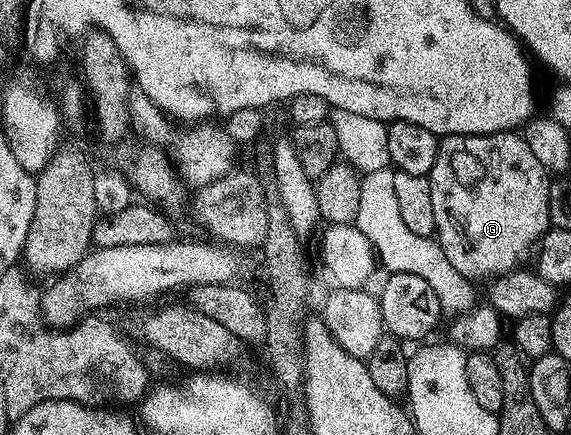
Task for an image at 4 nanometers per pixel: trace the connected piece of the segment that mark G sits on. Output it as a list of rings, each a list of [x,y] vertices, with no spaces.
[[[498,131],[492,135],[448,135],[439,139],[439,148],[435,154],[433,161],[433,169],[429,176],[431,180],[431,196],[433,197],[433,221],[435,222],[435,235],[437,242],[441,245],[441,249],[445,253],[445,257],[449,257],[449,261],[453,261],[453,269],[464,273],[472,273],[477,271],[478,275],[483,277],[494,277],[503,275],[506,271],[514,271],[520,266],[519,263],[527,255],[527,250],[534,248],[548,228],[551,227],[549,221],[549,185],[551,179],[547,168],[541,165],[541,161],[537,161],[537,157],[533,157],[529,145],[525,145],[522,134],[512,133],[509,131]]]

